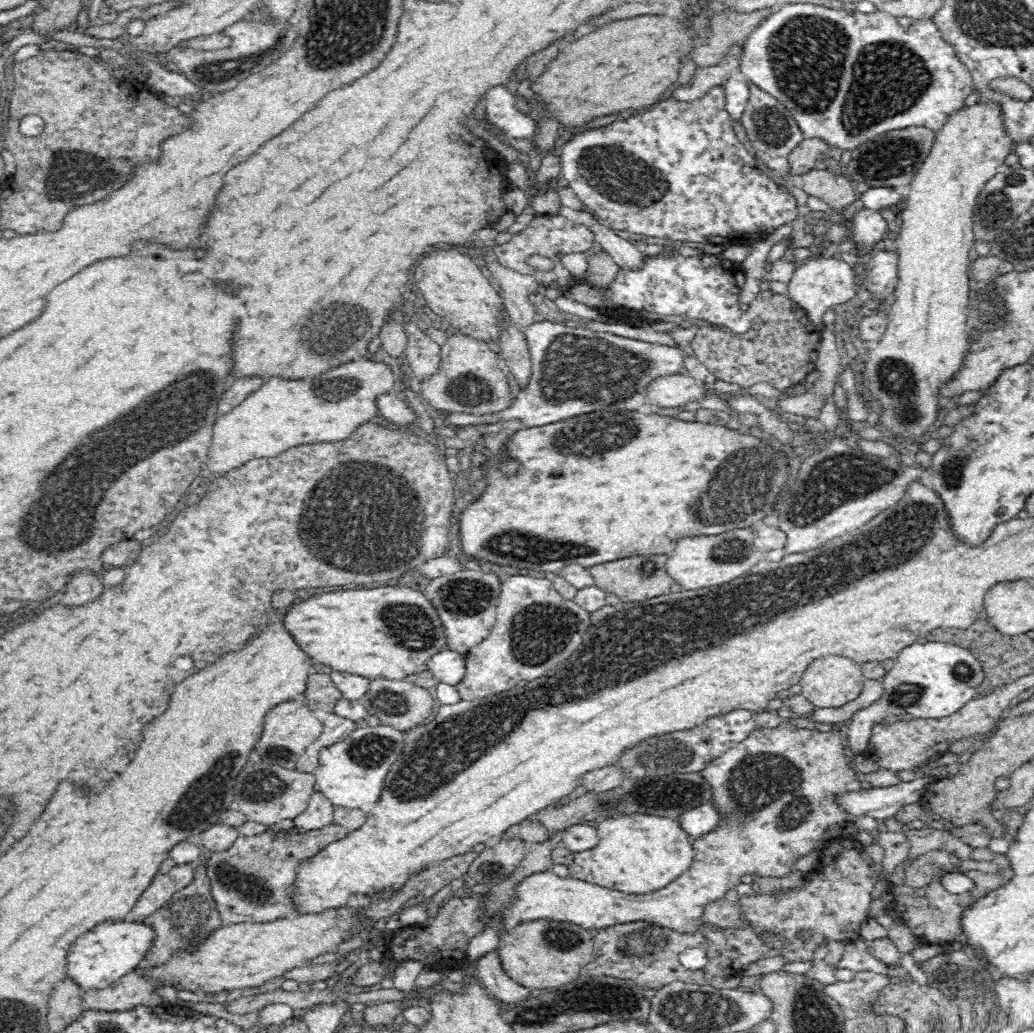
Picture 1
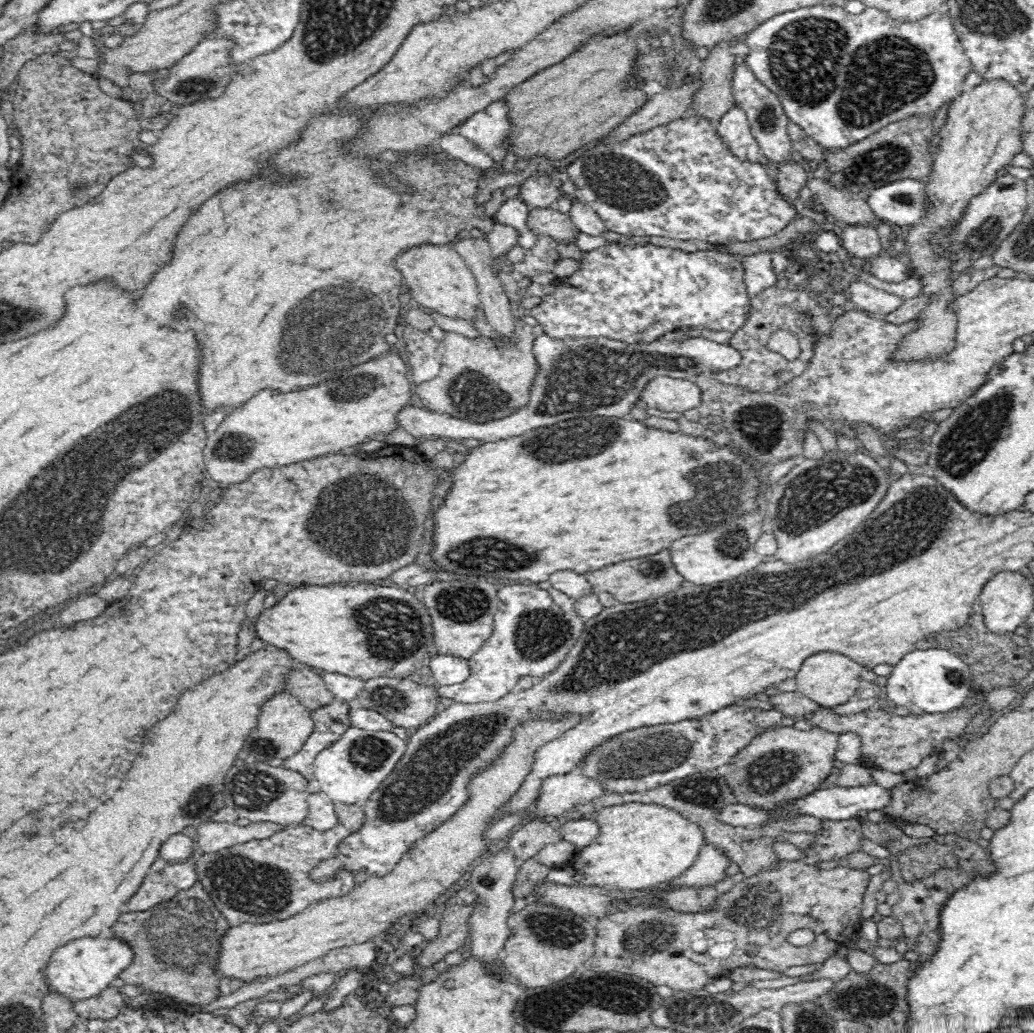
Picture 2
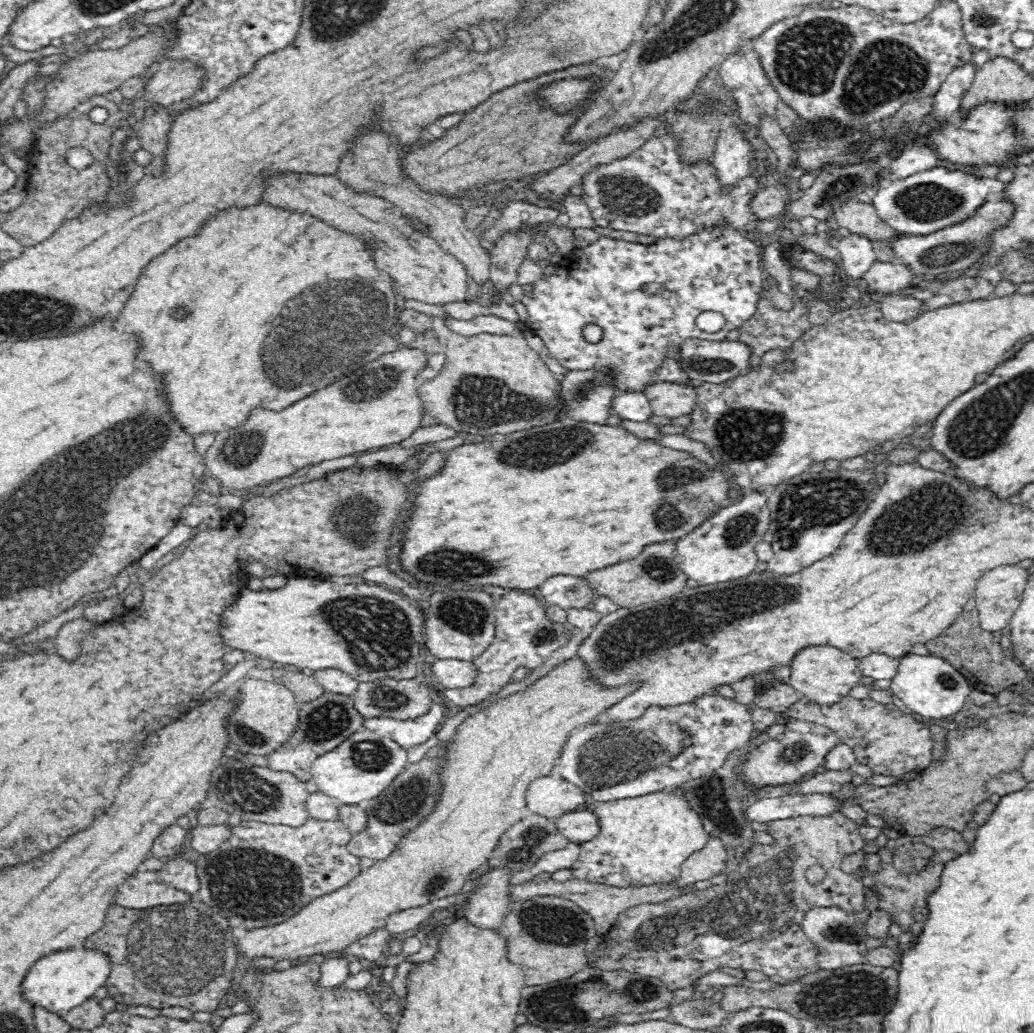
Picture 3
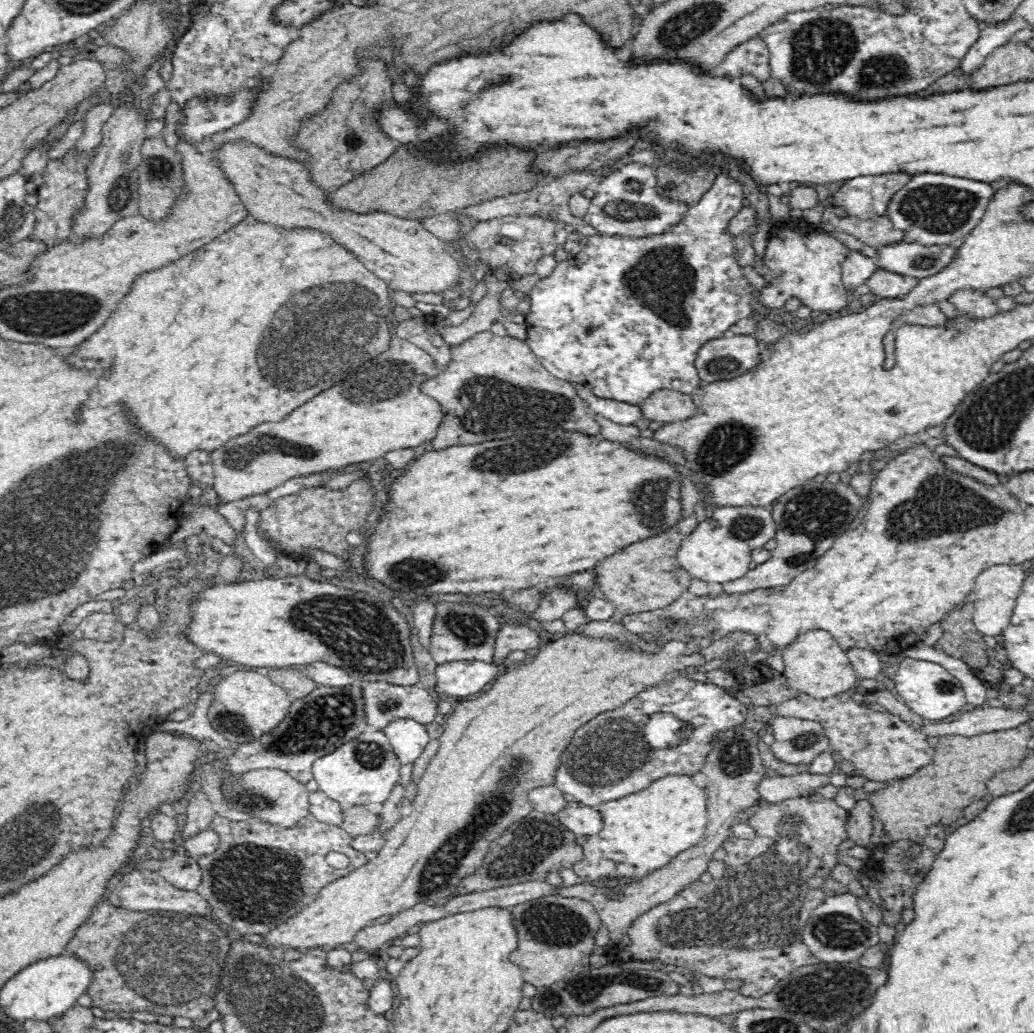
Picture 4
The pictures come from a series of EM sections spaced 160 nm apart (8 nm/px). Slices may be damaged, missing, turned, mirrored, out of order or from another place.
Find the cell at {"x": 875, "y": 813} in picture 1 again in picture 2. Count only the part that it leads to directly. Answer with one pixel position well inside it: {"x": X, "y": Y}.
{"x": 837, "y": 804}

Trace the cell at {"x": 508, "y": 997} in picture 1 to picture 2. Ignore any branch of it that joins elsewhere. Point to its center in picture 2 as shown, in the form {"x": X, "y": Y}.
{"x": 493, "y": 876}

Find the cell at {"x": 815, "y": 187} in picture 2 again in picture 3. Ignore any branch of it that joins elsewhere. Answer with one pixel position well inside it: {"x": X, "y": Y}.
{"x": 858, "y": 218}

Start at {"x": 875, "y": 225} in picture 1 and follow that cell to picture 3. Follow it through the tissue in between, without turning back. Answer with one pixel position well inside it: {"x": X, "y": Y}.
{"x": 856, "y": 252}

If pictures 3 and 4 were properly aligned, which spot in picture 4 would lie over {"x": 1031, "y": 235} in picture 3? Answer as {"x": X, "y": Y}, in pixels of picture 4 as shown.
{"x": 1031, "y": 235}

